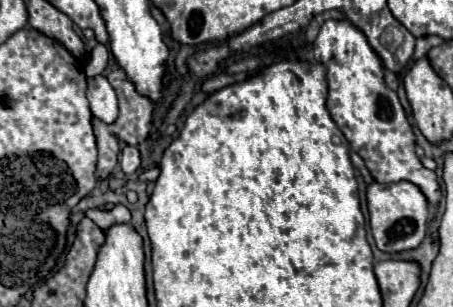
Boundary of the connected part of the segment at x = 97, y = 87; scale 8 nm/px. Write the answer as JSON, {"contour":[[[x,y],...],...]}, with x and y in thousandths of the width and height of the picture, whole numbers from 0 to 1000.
{"contour":[[[210,244],[192,257],[192,329],[201,342],[201,368],[214,388],[232,401],[249,401],[258,388],[263,368],[258,303],[232,244]]]}

